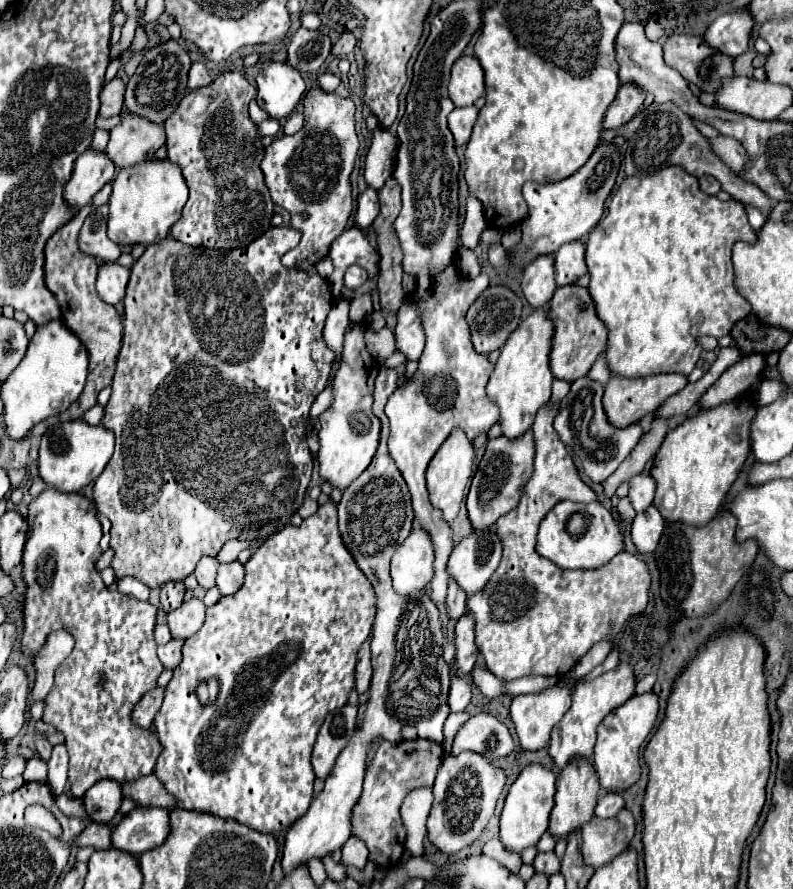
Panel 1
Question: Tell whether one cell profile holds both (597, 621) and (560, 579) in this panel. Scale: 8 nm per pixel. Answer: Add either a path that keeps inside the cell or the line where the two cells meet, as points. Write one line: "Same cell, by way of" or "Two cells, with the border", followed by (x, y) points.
Same cell, by way of (549, 588)

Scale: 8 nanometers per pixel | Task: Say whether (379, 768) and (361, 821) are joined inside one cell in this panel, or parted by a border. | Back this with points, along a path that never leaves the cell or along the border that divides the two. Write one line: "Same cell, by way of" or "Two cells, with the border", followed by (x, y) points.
Same cell, by way of (367, 794)

